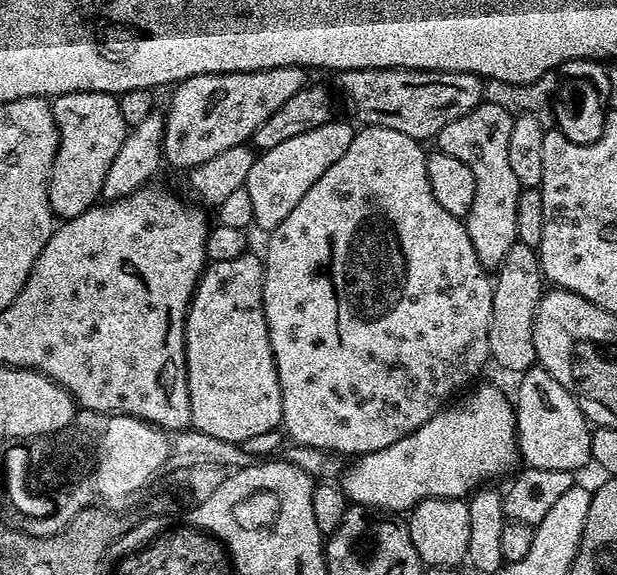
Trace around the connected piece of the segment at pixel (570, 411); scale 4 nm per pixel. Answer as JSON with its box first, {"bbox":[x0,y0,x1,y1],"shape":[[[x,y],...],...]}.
{"bbox":[514,364,593,472],"shape":[[[539,364],[519,375],[514,394],[516,444],[525,467],[558,468],[579,472],[592,462],[593,427],[578,408],[576,397]]]}

